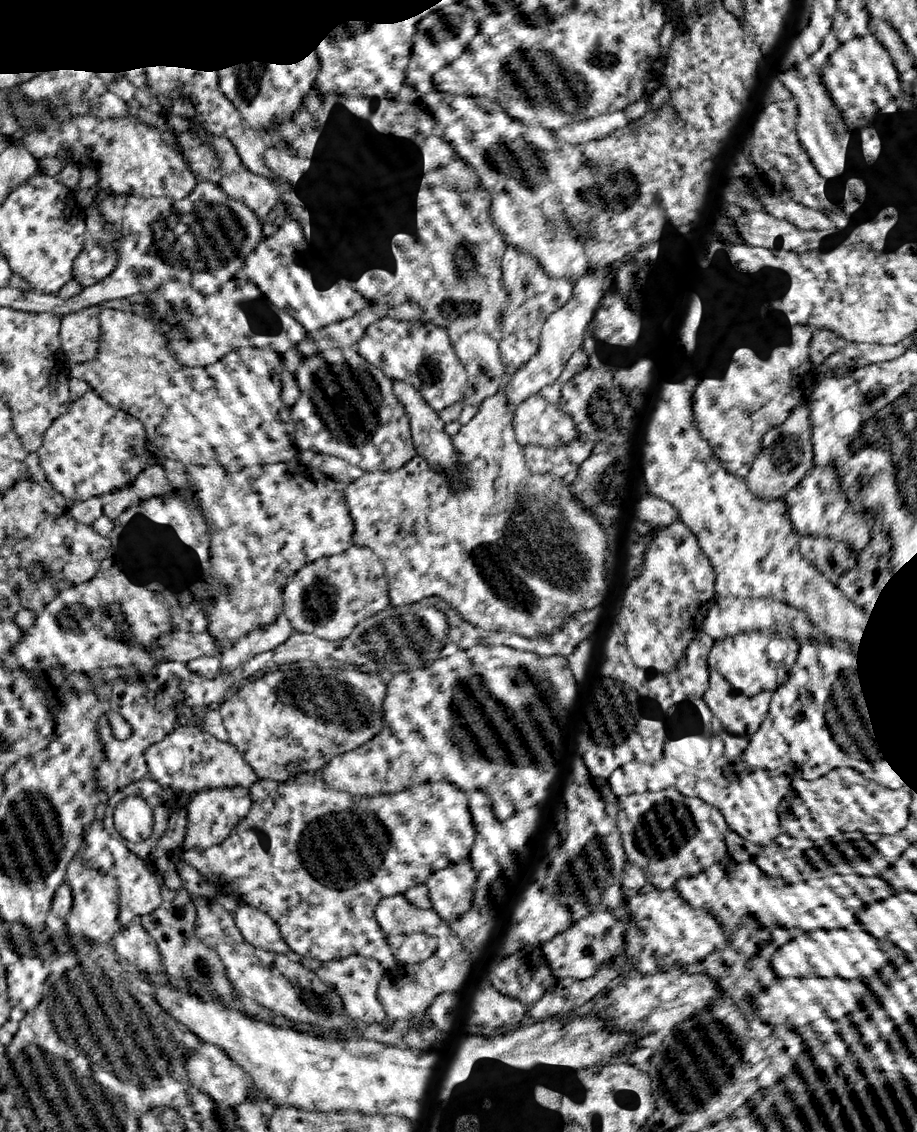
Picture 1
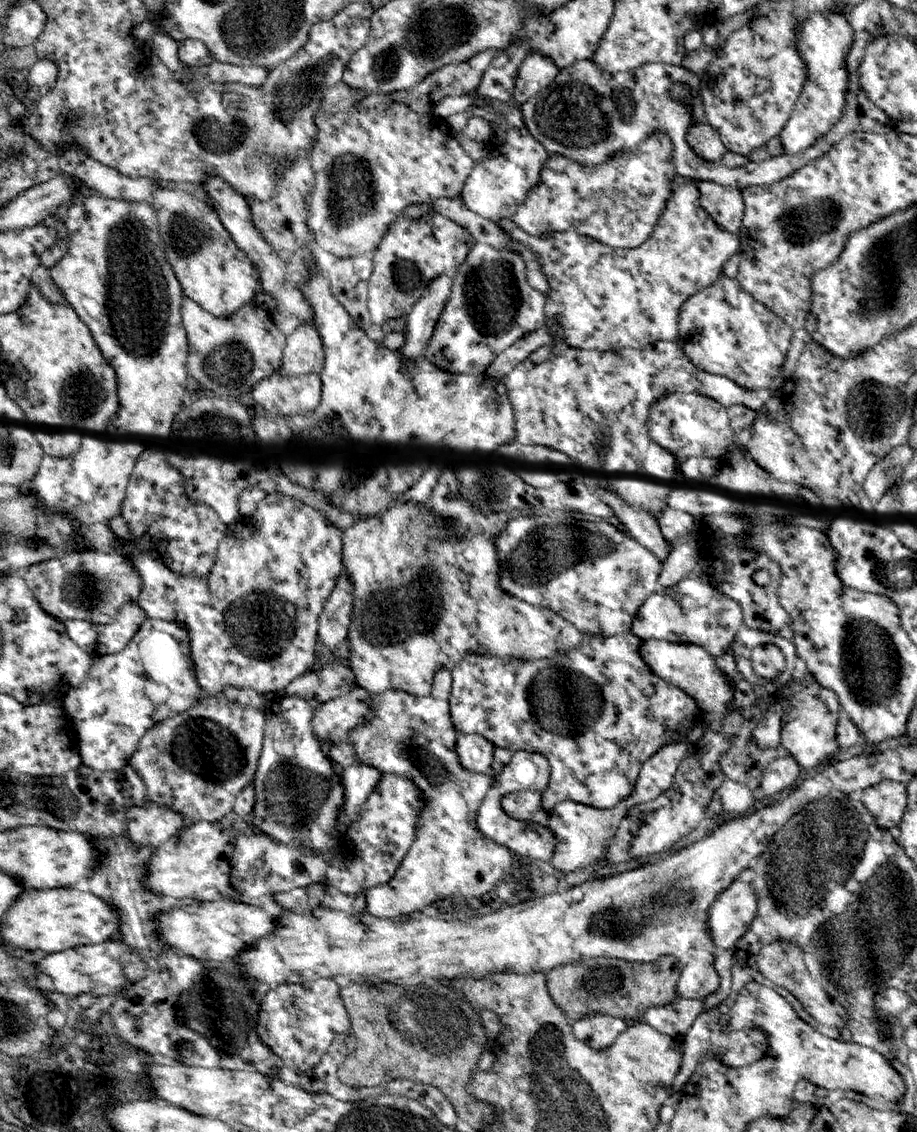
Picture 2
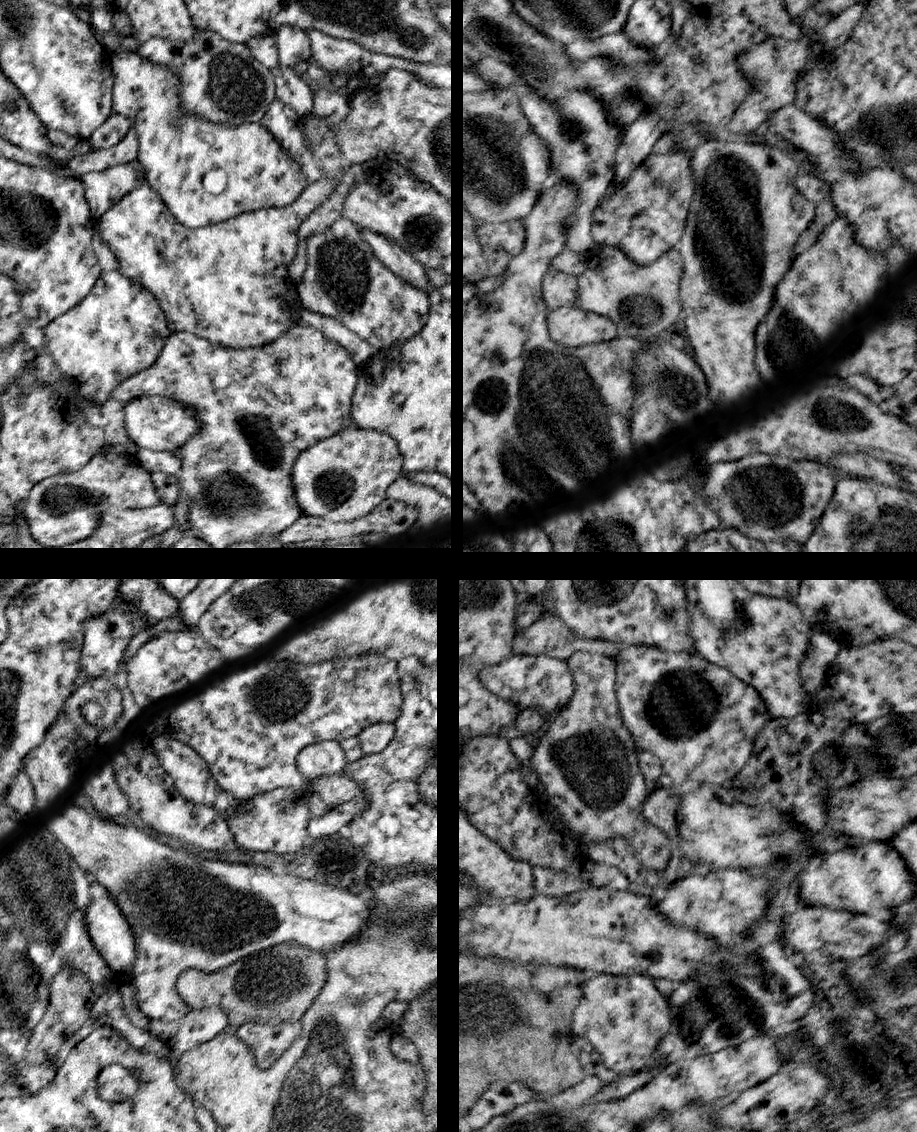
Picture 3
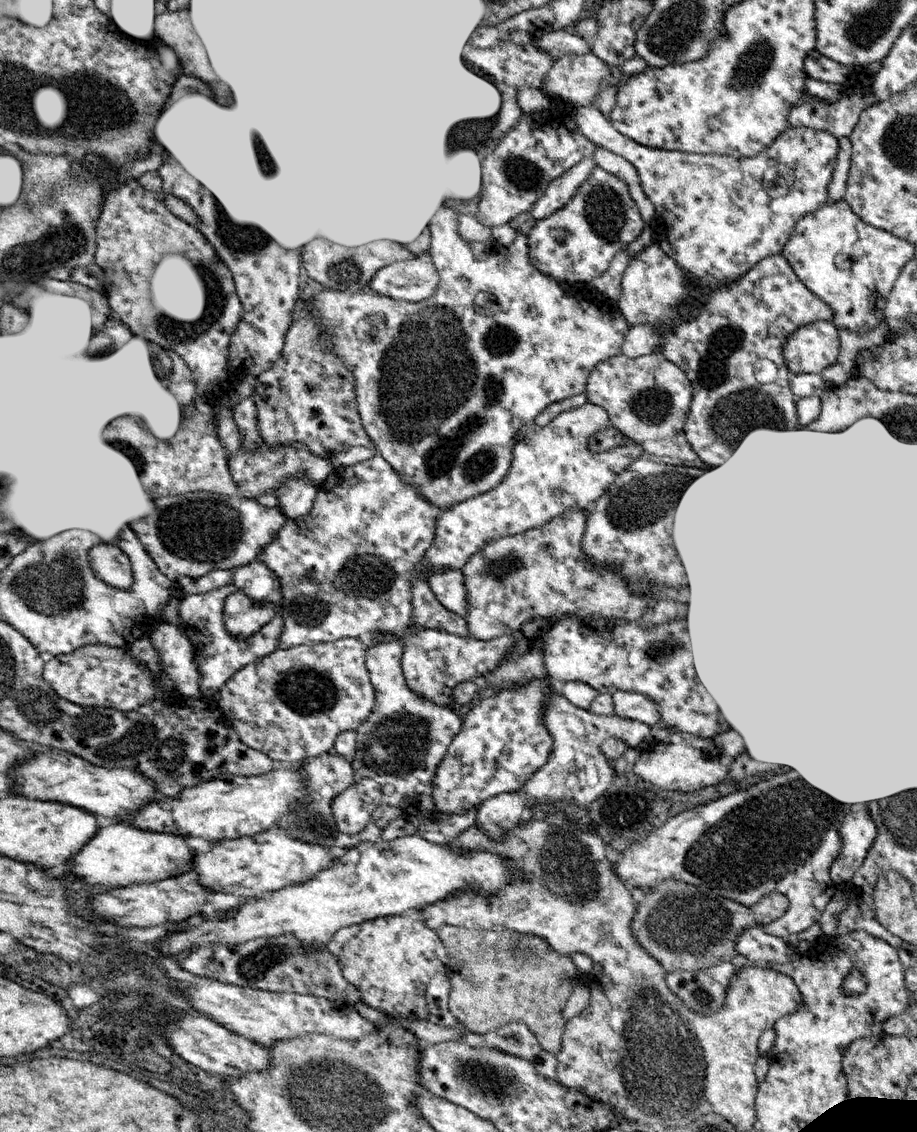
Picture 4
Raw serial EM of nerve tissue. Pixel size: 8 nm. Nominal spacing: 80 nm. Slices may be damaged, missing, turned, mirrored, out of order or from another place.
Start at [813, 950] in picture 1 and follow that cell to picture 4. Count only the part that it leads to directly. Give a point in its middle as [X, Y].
[120, 855]

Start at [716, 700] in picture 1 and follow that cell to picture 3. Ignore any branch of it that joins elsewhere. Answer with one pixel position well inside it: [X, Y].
[776, 584]

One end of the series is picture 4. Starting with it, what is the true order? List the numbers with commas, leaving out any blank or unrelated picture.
4, 3, 2, 1

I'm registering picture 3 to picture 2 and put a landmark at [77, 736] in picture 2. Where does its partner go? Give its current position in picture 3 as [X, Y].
[811, 682]

